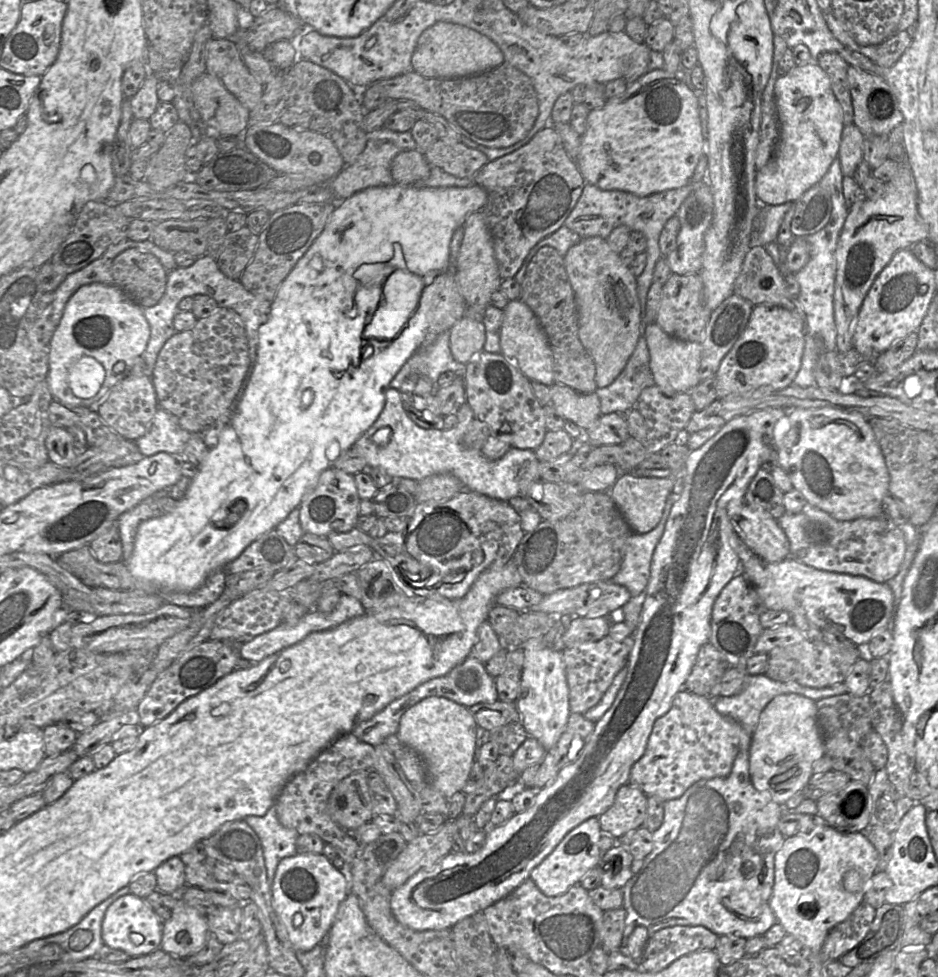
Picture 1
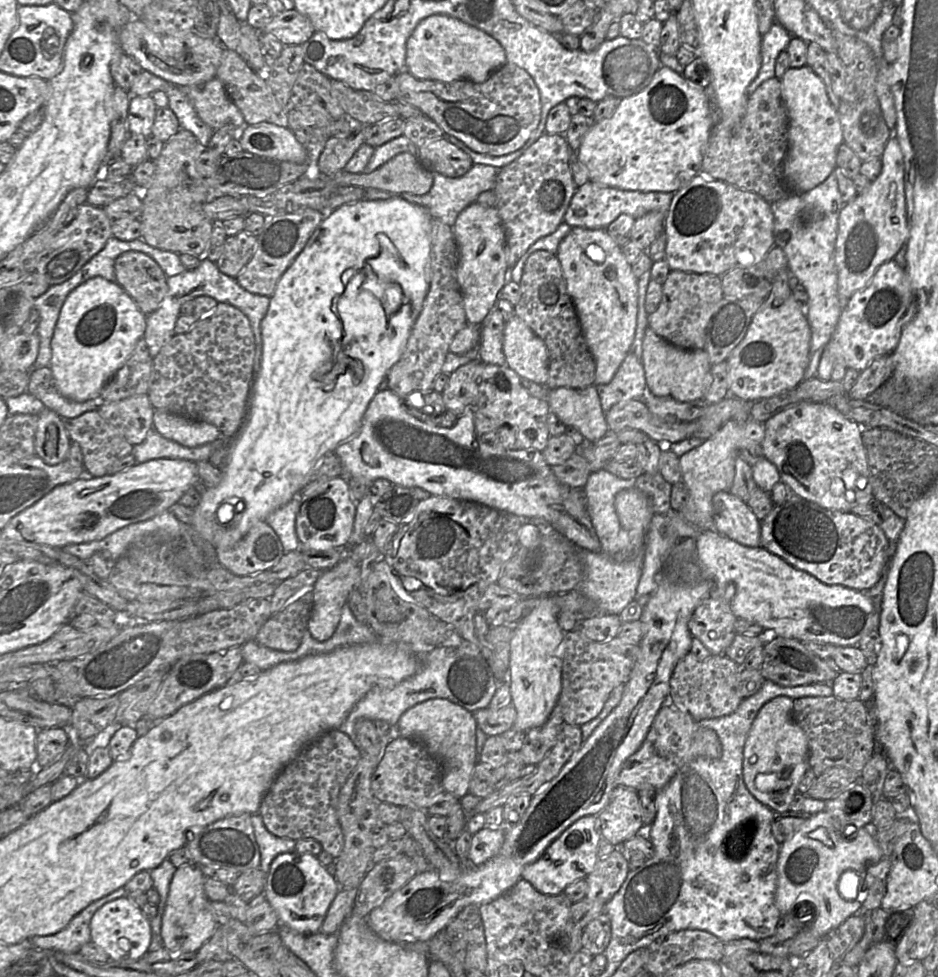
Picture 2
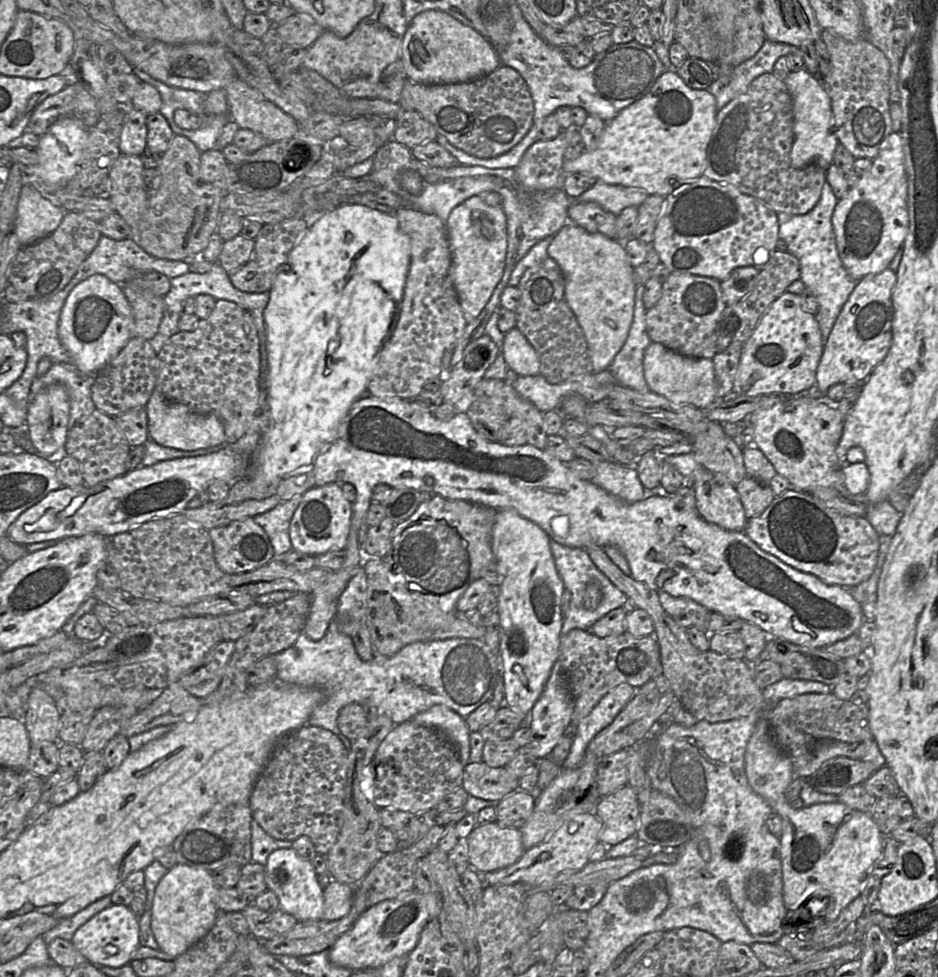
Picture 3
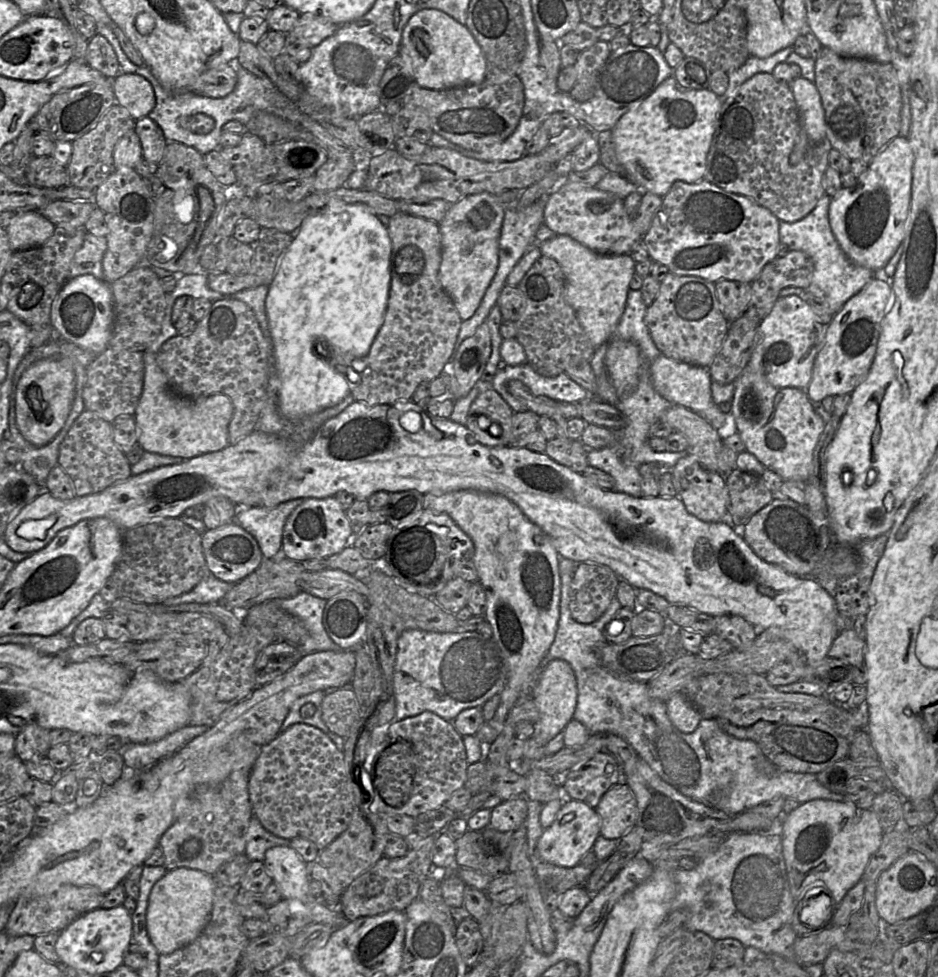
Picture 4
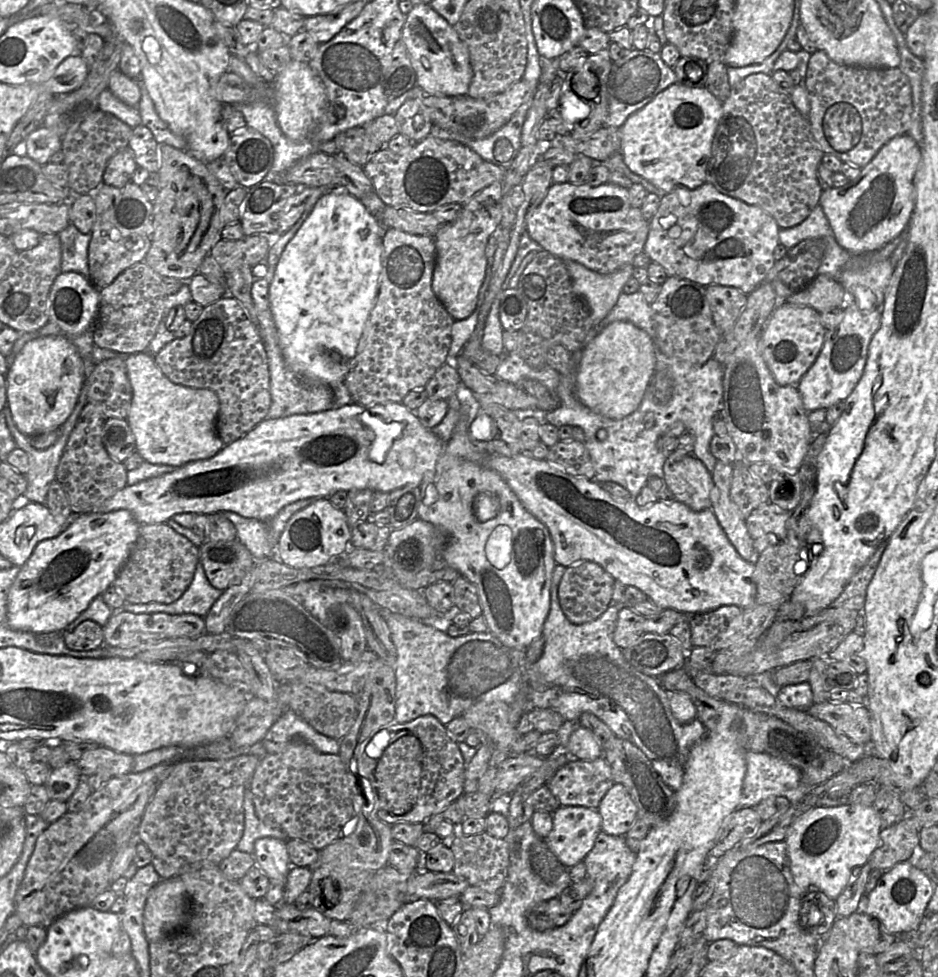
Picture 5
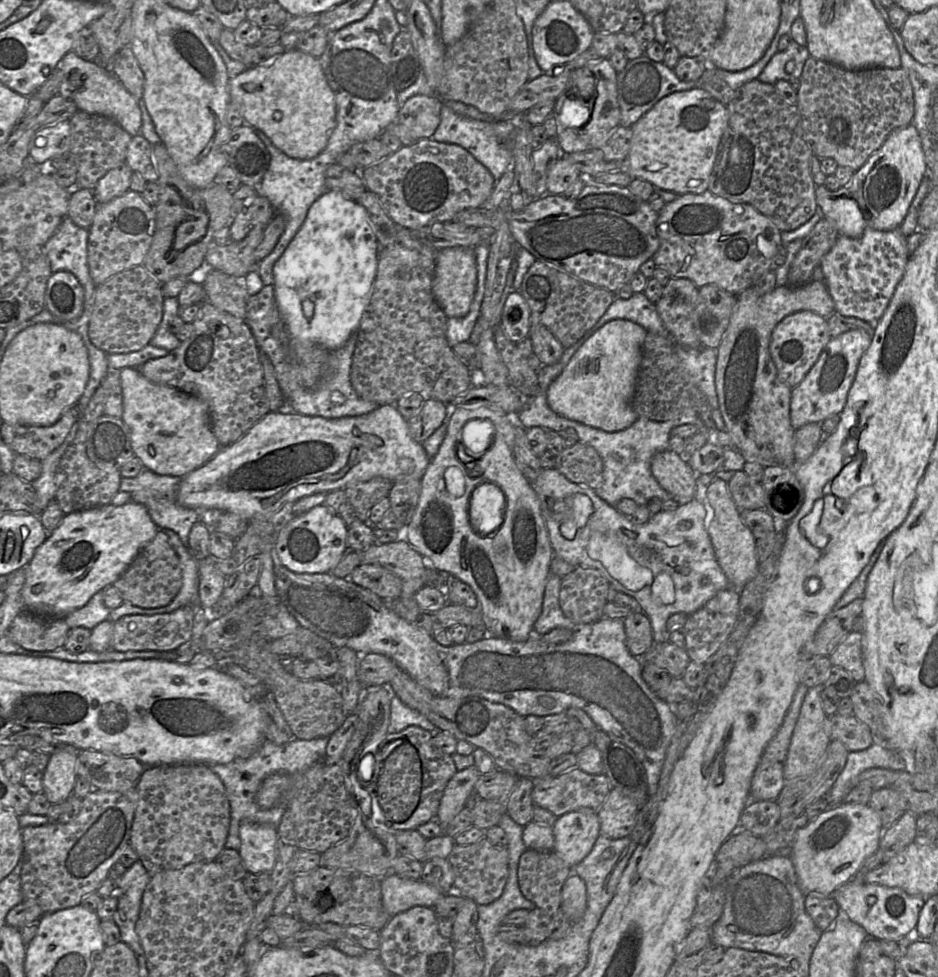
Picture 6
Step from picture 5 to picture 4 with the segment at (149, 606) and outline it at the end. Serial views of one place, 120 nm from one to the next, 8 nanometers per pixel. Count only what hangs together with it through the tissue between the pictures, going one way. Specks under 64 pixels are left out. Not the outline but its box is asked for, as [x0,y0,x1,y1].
[162,571,232,606]

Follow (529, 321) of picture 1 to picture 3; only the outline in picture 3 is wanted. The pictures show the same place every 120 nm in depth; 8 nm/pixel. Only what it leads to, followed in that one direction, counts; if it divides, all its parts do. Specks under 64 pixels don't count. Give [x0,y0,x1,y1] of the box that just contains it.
[503,328,540,376]

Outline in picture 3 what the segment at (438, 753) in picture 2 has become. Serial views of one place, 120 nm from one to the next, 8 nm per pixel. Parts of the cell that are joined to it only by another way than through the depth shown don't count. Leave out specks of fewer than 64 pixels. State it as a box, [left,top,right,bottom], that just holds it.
[411,705,470,767]

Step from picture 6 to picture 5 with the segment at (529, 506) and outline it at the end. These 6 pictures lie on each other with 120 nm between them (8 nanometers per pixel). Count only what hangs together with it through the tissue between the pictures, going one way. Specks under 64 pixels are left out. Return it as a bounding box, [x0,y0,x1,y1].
[418,397,556,651]

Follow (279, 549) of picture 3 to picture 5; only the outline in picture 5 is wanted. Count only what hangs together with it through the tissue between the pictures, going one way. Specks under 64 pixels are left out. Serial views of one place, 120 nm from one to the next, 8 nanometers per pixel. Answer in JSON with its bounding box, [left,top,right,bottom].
[222,499,315,561]

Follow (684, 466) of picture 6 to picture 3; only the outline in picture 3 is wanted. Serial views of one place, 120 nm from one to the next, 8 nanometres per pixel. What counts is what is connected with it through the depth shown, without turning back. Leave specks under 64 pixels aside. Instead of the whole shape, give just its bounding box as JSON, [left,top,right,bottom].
[687,466,747,531]

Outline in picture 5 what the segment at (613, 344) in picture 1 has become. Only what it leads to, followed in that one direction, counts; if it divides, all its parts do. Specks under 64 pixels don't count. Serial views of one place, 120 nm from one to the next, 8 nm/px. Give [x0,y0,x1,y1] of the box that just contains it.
[563,260,634,325]

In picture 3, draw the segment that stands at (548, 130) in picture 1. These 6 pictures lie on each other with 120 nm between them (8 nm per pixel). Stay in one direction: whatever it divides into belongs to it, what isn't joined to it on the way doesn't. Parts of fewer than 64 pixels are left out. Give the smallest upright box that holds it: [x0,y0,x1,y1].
[514,131,568,193]

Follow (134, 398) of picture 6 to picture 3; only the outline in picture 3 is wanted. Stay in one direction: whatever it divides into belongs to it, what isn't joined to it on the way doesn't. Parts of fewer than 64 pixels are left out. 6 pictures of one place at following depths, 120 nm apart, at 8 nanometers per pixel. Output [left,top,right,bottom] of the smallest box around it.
[145,388,226,451]

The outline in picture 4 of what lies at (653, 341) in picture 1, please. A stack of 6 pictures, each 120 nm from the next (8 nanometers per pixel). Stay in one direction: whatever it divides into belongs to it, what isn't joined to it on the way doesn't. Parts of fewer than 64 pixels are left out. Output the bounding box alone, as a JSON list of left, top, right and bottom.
[650,355,726,429]

